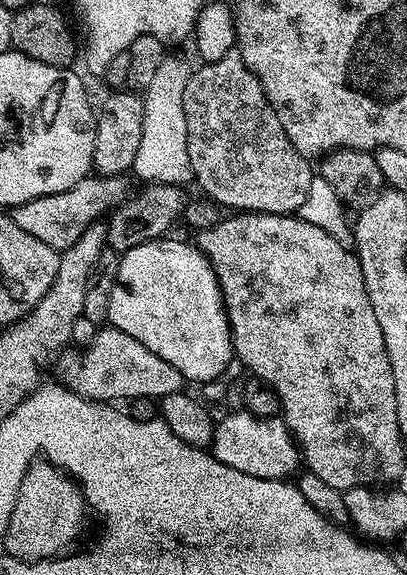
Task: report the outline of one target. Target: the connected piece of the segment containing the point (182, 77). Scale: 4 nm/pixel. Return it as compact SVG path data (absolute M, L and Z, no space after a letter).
M167 56L160 60L152 84L144 91L144 133L132 171L133 177L143 178L143 183L182 186L191 181L194 169L188 160L188 123L184 121L184 88L188 88L191 73L192 66L184 59Z

